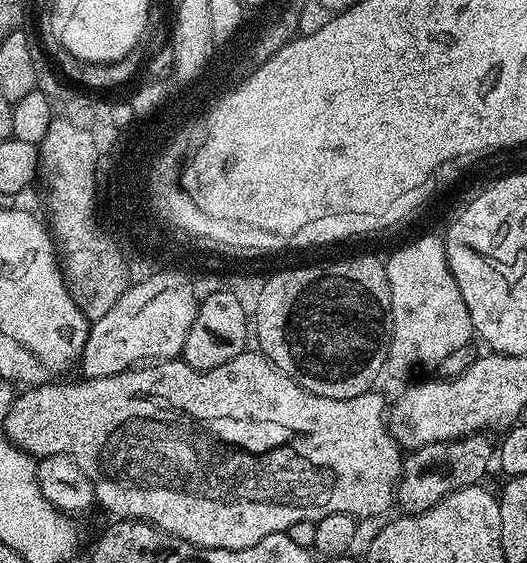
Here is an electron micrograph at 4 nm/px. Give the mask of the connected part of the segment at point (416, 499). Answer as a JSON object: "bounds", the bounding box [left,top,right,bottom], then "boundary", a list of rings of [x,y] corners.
{"bounds":[395,432,493,514],"boundary":[[[486,432],[471,433],[457,441],[442,441],[432,445],[420,445],[414,451],[408,452],[403,460],[403,473],[399,476],[399,485],[395,488],[395,499],[404,514],[423,513],[439,501],[443,501],[450,493],[464,489],[470,485],[480,484],[487,473],[487,468],[493,465],[493,441]]]}

